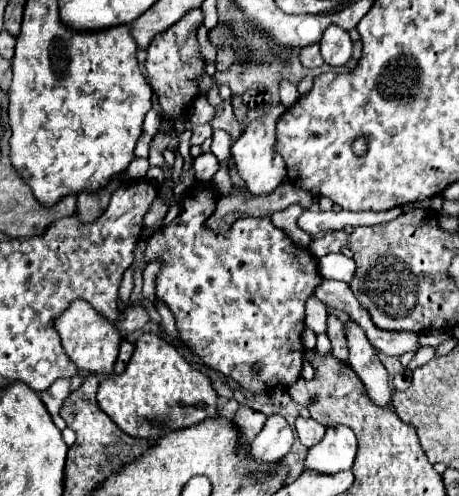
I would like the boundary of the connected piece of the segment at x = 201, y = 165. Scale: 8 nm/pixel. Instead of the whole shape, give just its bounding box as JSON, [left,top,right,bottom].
[193,152,219,182]

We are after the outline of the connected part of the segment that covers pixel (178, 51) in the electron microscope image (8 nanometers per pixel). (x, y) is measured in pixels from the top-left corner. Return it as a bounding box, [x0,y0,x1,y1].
[145,8,207,128]

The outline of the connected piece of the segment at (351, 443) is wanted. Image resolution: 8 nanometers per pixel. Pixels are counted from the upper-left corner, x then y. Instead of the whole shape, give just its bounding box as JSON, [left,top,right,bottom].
[305,426,357,474]

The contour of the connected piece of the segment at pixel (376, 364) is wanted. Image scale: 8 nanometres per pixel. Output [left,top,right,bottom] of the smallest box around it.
[345,322,391,406]

